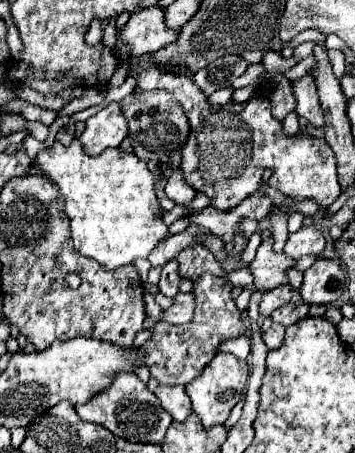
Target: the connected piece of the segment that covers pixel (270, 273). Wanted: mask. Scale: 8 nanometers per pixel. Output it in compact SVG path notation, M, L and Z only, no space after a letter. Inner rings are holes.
M273 237L261 241L261 245L257 249L257 257L249 265L251 273L255 275L255 285L259 291L289 285L287 271L293 267L295 267L295 259L287 257L285 253L273 251Z

